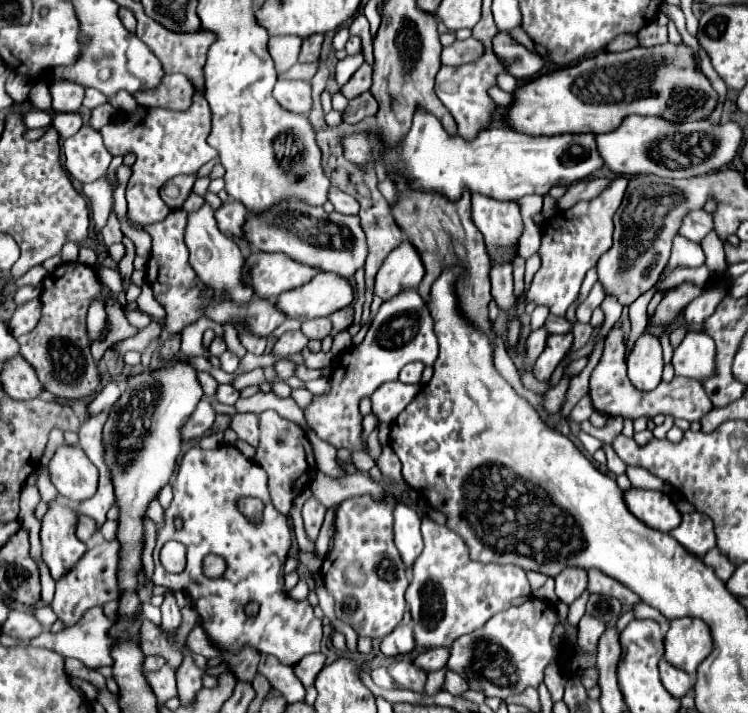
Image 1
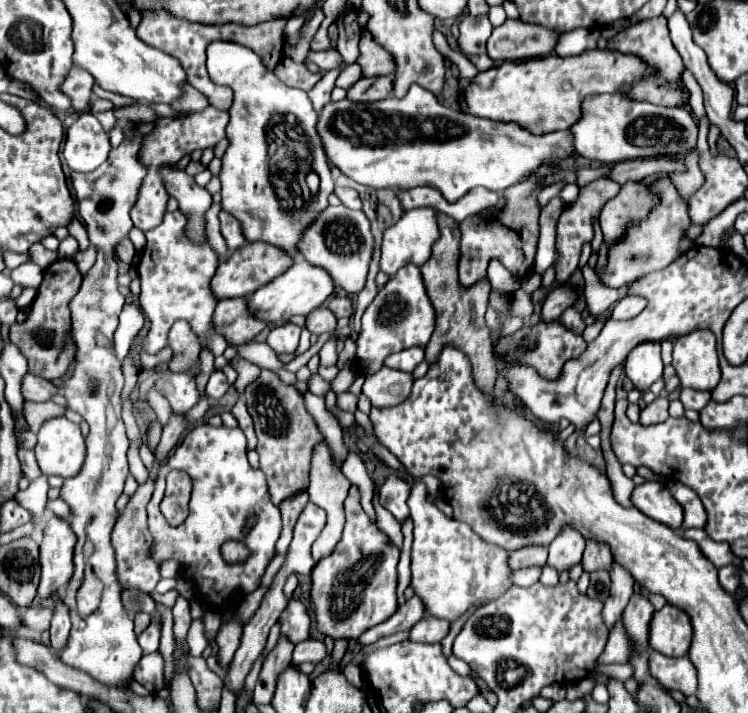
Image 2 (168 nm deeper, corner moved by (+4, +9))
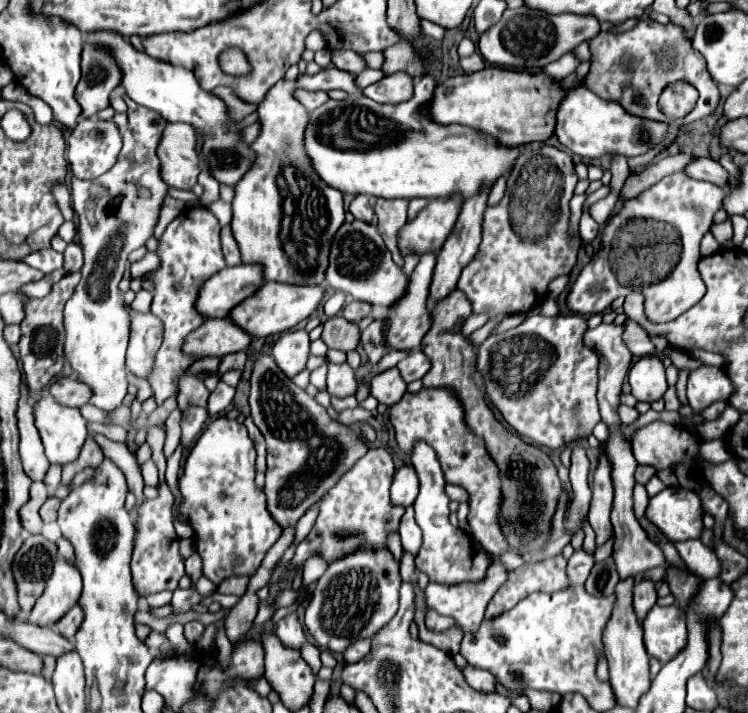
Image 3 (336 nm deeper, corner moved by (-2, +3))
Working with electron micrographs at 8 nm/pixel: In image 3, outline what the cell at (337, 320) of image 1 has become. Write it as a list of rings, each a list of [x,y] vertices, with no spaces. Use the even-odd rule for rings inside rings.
[[[354,300],[354,302],[350,302],[350,304],[344,306],[342,316],[344,316],[346,320],[358,322],[358,320],[362,320],[368,312],[370,312],[370,306],[368,306],[368,304],[364,304],[364,302],[356,302],[356,300]]]

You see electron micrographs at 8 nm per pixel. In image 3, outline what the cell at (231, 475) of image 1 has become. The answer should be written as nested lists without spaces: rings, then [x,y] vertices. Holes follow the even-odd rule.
[[[218,416],[214,422],[208,424],[204,434],[198,438],[184,464],[184,476],[180,478],[180,492],[182,492],[180,514],[194,530],[196,552],[202,556],[204,562],[204,576],[214,584],[220,584],[224,580],[224,568],[232,568],[234,576],[254,574],[262,558],[270,550],[270,546],[282,534],[280,526],[272,520],[272,516],[266,510],[264,492],[254,486],[254,474],[256,474],[254,460],[256,460],[256,450],[246,432],[246,426],[226,416]]]

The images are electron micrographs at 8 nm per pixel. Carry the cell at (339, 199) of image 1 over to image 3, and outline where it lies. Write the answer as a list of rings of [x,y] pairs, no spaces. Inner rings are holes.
[[[356,196],[350,204],[350,212],[354,214],[354,218],[358,220],[364,220],[364,222],[374,222],[376,214],[374,214],[374,204],[372,204],[372,198],[370,196]]]

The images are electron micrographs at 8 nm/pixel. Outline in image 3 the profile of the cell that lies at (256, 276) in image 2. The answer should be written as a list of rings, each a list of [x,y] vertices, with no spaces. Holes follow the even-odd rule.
[[[254,264],[228,266],[206,280],[196,300],[196,310],[204,318],[226,318],[228,312],[252,296],[262,284],[262,268]]]

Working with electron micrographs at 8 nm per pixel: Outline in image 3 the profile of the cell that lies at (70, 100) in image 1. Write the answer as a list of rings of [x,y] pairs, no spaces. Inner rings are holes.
[[[84,42],[82,78],[76,86],[76,100],[82,106],[82,118],[92,118],[98,110],[108,108],[110,92],[120,80],[122,72],[110,50]]]

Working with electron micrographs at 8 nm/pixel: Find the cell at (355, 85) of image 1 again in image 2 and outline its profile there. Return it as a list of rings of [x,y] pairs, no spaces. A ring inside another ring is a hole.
[[[366,28],[362,30],[360,56],[358,56],[356,64],[362,68],[362,78],[386,76],[386,74],[390,74],[394,70],[390,54],[372,40],[372,36],[370,36],[370,32]]]

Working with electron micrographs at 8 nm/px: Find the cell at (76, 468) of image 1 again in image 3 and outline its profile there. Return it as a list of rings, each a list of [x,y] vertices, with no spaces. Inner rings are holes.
[[[52,396],[34,402],[34,420],[50,464],[74,462],[86,440],[86,420],[78,408],[62,406]]]

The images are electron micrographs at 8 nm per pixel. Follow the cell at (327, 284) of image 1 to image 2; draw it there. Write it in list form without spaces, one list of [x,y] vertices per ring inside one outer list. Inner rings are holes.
[[[298,260],[286,274],[274,278],[270,282],[270,286],[262,286],[254,296],[248,298],[248,306],[250,310],[254,310],[252,314],[268,320],[268,322],[282,322],[288,320],[294,314],[310,314],[312,310],[316,310],[318,306],[322,306],[334,292],[334,280],[330,278],[330,274],[326,274],[326,270],[322,270],[320,266],[310,266],[304,260]]]

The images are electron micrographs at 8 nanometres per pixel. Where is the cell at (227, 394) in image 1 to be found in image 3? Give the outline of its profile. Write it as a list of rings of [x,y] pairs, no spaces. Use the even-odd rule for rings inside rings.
[[[218,382],[216,390],[208,396],[208,406],[206,406],[208,414],[214,416],[214,414],[226,410],[230,406],[232,398],[234,398],[234,388],[228,386],[228,384],[224,384],[224,382]]]

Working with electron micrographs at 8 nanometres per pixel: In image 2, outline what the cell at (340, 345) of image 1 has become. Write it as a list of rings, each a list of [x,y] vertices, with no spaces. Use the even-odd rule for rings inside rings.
[[[330,338],[320,350],[320,364],[324,364],[324,366],[334,364],[336,358],[338,358],[338,354],[336,354],[336,338]]]

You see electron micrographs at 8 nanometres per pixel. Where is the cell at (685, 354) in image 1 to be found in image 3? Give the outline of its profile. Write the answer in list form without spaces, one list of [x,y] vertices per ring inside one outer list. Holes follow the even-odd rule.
[[[702,366],[690,372],[688,378],[688,406],[698,414],[716,400],[728,400],[732,396],[732,380],[716,366]]]

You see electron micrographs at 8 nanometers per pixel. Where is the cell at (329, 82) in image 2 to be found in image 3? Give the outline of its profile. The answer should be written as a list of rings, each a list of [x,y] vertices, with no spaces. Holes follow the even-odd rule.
[[[296,88],[296,90],[294,90],[294,96],[296,96],[296,100],[298,100],[308,112],[312,112],[312,108],[318,108],[320,104],[324,104],[324,102],[328,100],[328,94],[326,94],[326,92],[308,92],[308,90],[304,90],[304,88]]]

